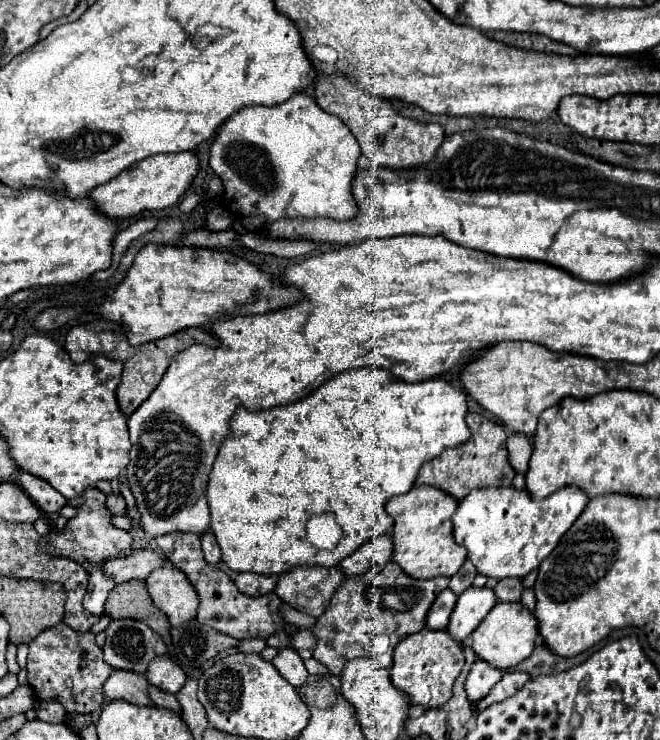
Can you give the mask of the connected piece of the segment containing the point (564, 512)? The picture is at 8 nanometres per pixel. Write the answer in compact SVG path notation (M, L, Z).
M567 486L559 492L553 492L551 496L543 500L533 500L527 490L517 488L479 488L475 492L469 492L457 506L457 512L453 514L453 536L455 542L467 548L467 558L477 568L477 574L483 574L487 578L503 580L503 578L523 578L531 570L539 568L539 564L545 560L547 554L553 552L553 548L559 544L561 536L571 528L571 524L581 516L585 510L589 498L581 488Z

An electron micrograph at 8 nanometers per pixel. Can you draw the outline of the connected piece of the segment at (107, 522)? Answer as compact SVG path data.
M91 488L91 490L83 492L83 498L85 498L85 502L83 502L83 506L79 506L79 514L73 520L67 522L65 530L41 538L39 546L47 548L47 552L51 552L53 556L55 554L71 556L71 560L75 560L79 564L85 564L85 562L105 564L109 558L125 556L127 552L131 552L133 538L129 536L129 532L127 530L119 530L119 528L115 528L111 524L111 516L113 514L107 512L107 506L105 506L107 494L103 494L97 488Z

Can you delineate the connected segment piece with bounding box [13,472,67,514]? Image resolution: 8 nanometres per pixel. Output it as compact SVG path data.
M17 472L13 478L45 514L55 514L67 504L67 498L61 492L57 492L51 484L39 480L37 476L29 476L27 472Z

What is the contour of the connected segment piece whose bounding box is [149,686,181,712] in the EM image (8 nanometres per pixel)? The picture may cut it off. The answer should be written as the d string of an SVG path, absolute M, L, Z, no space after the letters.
M149 686L149 692L151 692L151 698L155 700L157 706L169 708L173 712L181 712L181 704L177 702L177 698L173 694L167 694L167 692L163 692L163 690L155 688L155 686Z

